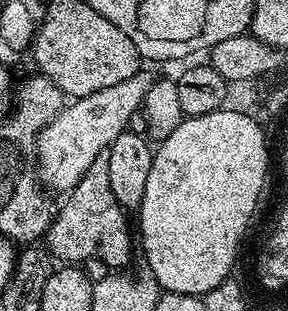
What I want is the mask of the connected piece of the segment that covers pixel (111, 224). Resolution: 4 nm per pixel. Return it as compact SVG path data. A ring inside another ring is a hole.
M105 151L88 165L88 173L80 177L80 181L65 196L66 204L57 208L50 229L46 232L44 239L48 244L48 250L55 260L66 265L84 265L89 259L100 261L107 269L122 269L130 259L130 254L136 251L136 243L130 240L130 223L126 220L128 211L117 203L112 193L112 182L109 176L109 153Z

